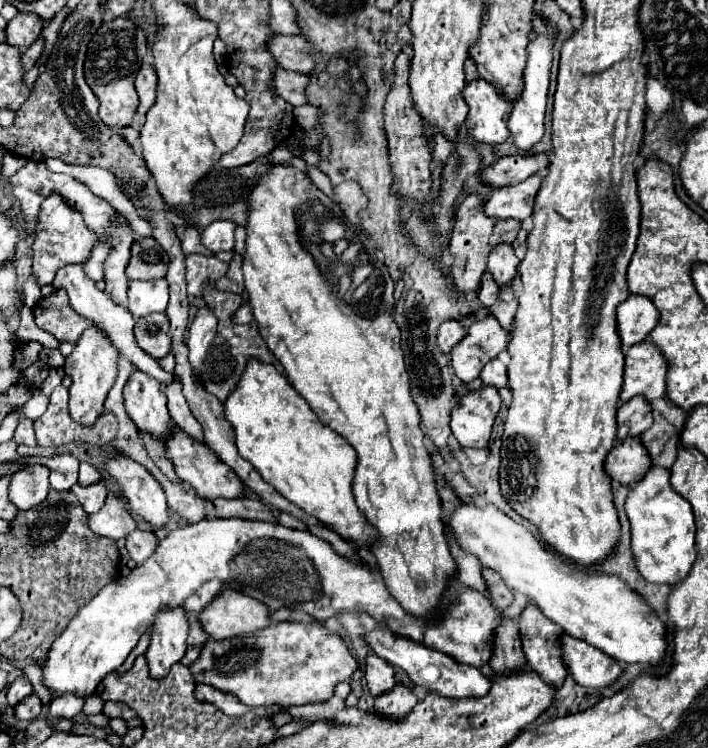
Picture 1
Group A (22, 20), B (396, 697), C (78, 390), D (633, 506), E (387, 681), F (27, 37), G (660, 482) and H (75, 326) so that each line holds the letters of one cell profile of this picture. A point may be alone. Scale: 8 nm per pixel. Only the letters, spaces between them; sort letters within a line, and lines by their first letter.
A F
B
C
D G
E
H

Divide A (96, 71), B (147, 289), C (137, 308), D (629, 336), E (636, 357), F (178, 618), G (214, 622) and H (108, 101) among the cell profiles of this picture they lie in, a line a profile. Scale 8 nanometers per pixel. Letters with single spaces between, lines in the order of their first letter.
A H
B C
D
E
F
G

